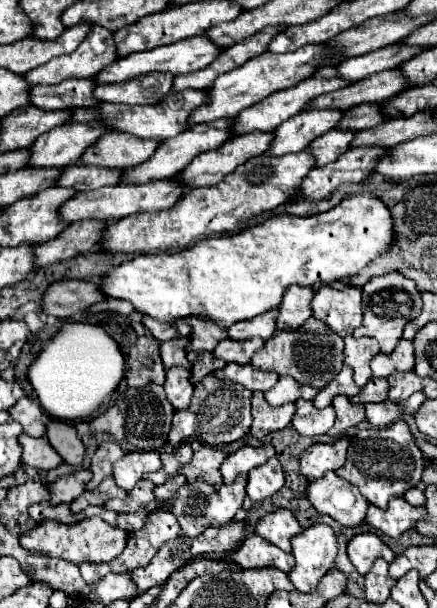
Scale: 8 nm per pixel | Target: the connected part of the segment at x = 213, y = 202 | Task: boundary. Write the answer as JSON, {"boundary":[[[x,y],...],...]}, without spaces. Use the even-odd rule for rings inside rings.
{"boundary":[[[310,151],[288,153],[280,157],[274,157],[270,153],[252,157],[244,165],[236,167],[236,171],[226,175],[222,183],[188,191],[184,199],[180,199],[180,203],[176,203],[176,207],[172,209],[158,213],[136,213],[110,223],[100,243],[108,253],[182,251],[188,247],[190,241],[198,237],[210,237],[222,231],[232,231],[244,219],[258,215],[262,211],[272,211],[278,205],[292,201],[292,197],[296,197],[300,191],[302,179],[308,175],[312,167],[314,157],[310,155]]]}

